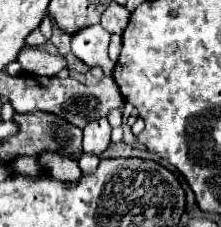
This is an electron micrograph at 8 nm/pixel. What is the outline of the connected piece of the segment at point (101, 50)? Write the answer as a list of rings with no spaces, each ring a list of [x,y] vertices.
[[[88,26],[72,36],[72,54],[90,68],[100,68],[106,76],[114,72],[114,62],[108,58],[110,34],[100,26]]]

